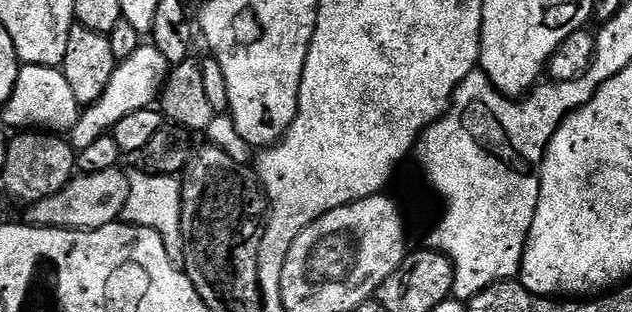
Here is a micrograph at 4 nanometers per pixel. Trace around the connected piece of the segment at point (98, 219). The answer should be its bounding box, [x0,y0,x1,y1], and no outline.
[27,166,129,231]

